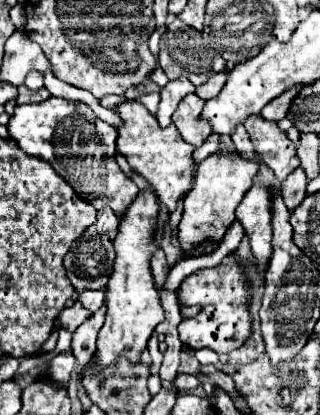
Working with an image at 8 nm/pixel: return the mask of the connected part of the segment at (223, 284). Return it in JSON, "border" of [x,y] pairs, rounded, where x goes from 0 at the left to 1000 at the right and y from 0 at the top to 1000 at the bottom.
{"border":[[[728,617],[697,622],[697,631],[672,646],[616,651],[584,665],[553,699],[553,713],[572,733],[628,737],[628,752],[616,761],[578,766],[559,781],[559,814],[578,834],[603,843],[659,839],[672,848],[722,848],[747,839],[784,805],[784,761],[772,752],[778,699],[759,646],[728,627]]]}

